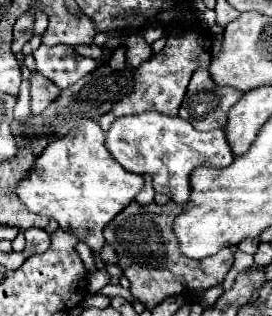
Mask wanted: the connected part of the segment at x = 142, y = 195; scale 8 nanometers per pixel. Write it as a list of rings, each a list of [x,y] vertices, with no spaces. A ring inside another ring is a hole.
[[[145,176],[145,186],[143,186],[143,190],[135,196],[135,200],[137,200],[139,204],[151,204],[151,202],[153,202],[153,196],[155,196],[155,190],[153,190],[153,186],[151,186],[151,178]]]

